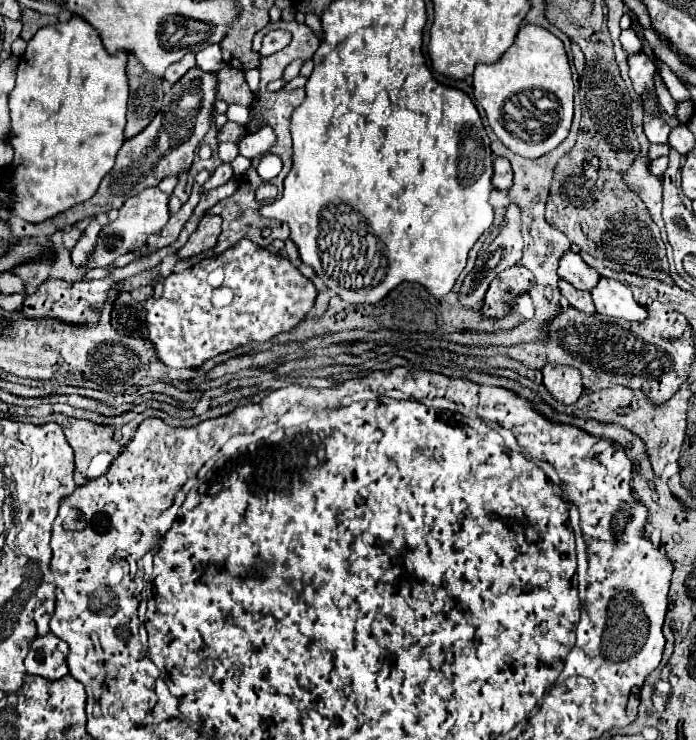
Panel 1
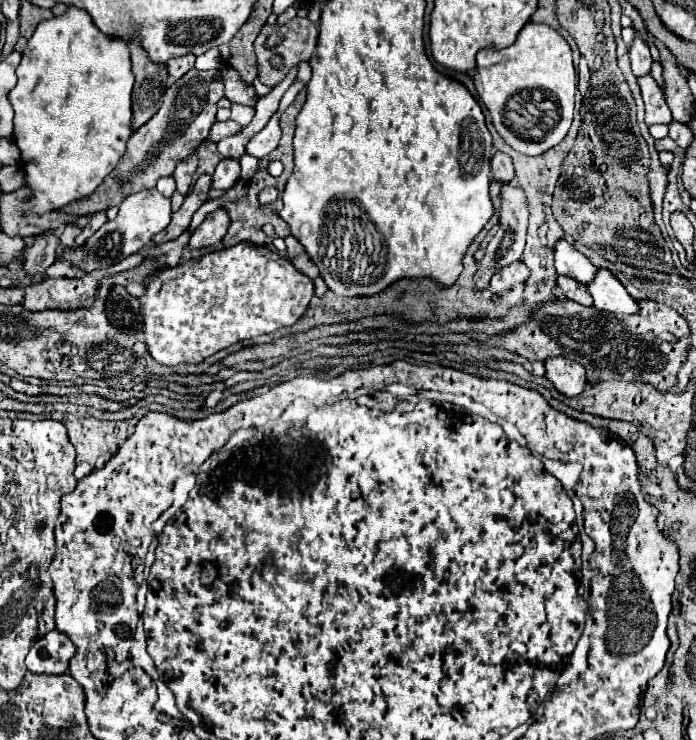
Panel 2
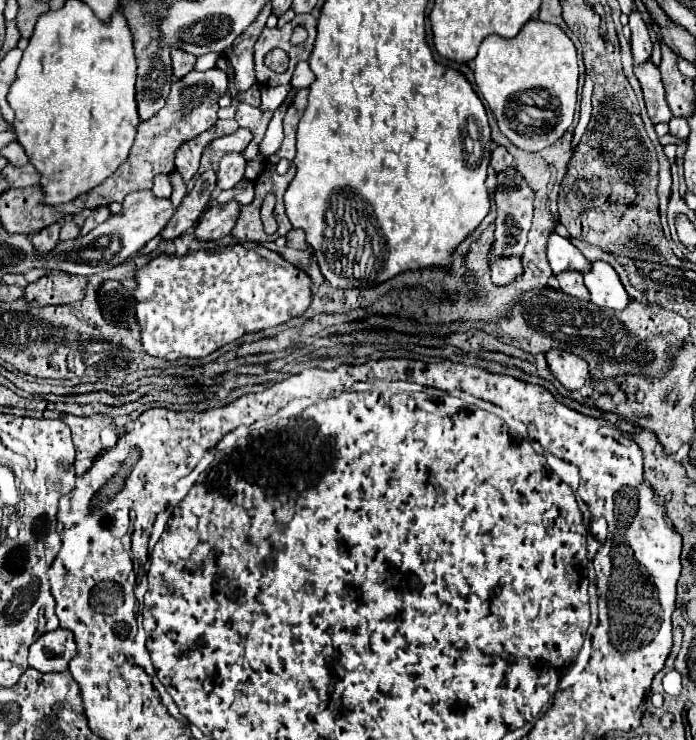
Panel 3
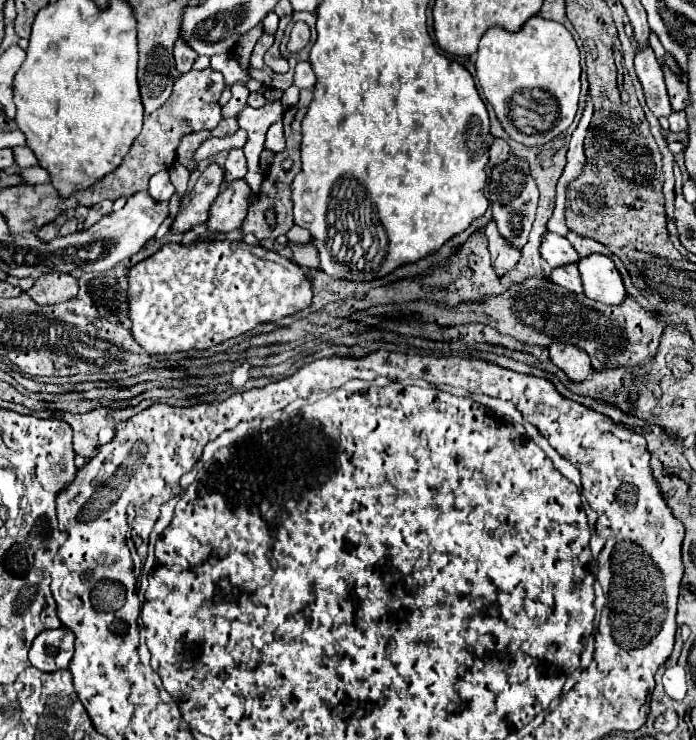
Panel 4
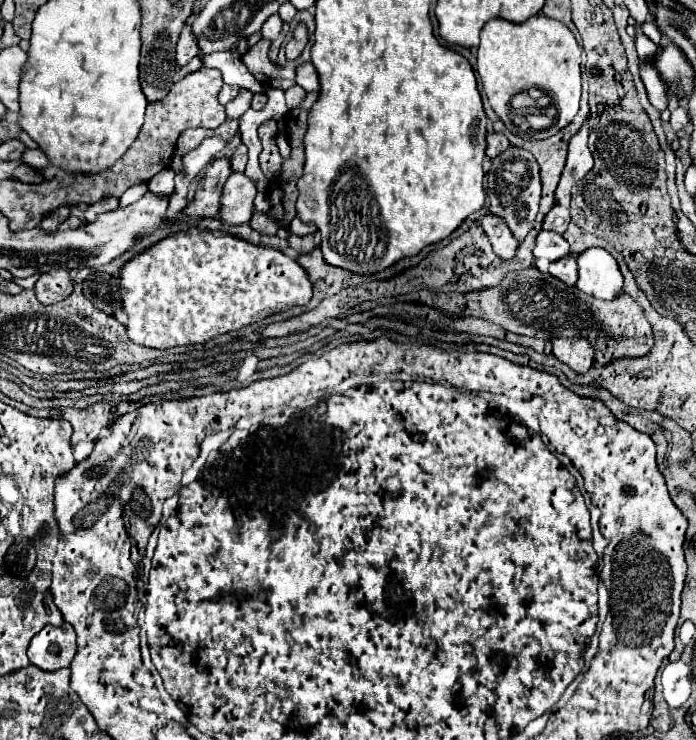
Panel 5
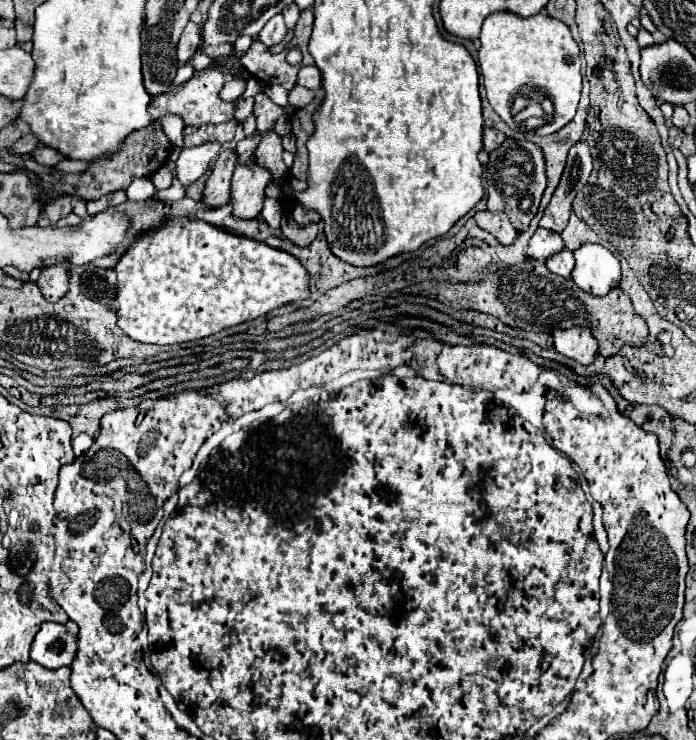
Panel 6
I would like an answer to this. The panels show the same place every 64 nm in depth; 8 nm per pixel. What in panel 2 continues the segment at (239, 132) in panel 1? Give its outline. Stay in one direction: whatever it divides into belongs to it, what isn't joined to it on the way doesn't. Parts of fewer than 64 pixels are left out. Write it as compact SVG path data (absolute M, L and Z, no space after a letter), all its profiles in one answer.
M226 120L226 122L216 122L214 126L212 126L212 130L210 130L210 140L212 142L218 142L220 138L228 138L228 136L232 136L232 134L236 134L236 132L240 132L240 124L236 124L234 120Z

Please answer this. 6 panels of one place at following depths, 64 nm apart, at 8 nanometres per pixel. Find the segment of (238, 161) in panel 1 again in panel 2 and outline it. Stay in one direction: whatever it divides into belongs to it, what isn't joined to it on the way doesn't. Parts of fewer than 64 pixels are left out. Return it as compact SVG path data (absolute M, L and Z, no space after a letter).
M244 154L240 157L239 162L241 166L241 179L244 181L249 181L255 174L259 161L259 158L250 156L249 154Z

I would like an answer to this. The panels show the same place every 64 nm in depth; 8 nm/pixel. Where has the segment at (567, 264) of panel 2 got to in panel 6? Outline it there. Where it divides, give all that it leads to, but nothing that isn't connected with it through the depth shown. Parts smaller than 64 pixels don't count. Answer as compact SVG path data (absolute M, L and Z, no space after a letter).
M538 228L530 240L530 252L532 252L532 258L536 258L536 260L548 260L550 256L554 256L556 252L560 252L564 248L566 246L564 246L560 234L548 232L544 228Z

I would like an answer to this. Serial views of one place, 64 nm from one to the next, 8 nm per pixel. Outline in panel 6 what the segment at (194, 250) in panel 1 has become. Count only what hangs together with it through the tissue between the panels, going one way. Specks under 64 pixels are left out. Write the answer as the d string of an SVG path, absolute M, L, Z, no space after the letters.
M258 164L252 168L236 166L232 176L232 216L234 218L256 218L260 216L264 202L264 188L272 180L272 174Z

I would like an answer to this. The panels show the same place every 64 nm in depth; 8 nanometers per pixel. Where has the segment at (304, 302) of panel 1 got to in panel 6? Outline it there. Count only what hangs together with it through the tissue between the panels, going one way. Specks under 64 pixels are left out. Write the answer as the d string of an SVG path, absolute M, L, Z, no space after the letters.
M190 218L166 220L156 232L136 238L116 266L118 326L136 342L180 344L206 338L236 324L266 316L270 310L300 302L310 296L306 268L288 252L270 248L250 238L238 238L216 226Z

